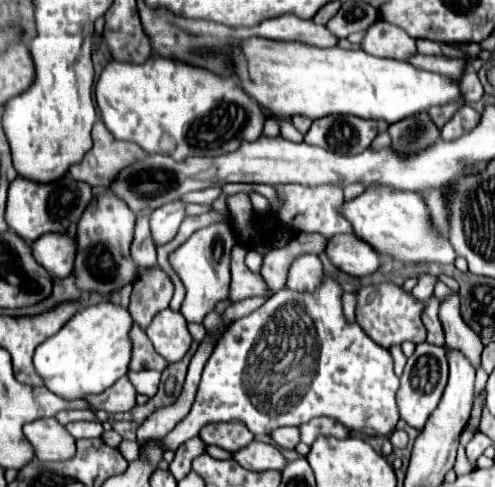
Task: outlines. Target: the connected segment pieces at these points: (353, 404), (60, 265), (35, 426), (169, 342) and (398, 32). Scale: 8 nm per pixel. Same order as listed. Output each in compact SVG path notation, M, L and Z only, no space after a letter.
M326 275L312 293L286 287L286 295L272 295L260 309L234 321L220 337L204 367L190 415L164 437L162 449L176 451L178 445L198 437L204 425L228 421L242 421L254 435L262 435L284 425L302 425L312 417L328 415L362 435L374 437L392 433L400 421L396 405L400 381L394 375L390 351L376 345L356 321L350 323L344 317L342 293L342 285Z
M48 233L46 237L38 237L32 245L32 255L52 277L68 277L72 273L76 243L66 233Z
M38 419L24 425L24 435L34 447L34 455L40 461L66 461L74 457L74 437L56 419Z
M164 309L162 313L158 313L158 317L154 317L154 321L144 331L152 341L154 349L168 363L180 361L192 343L192 337L186 327L186 319L182 317L182 313L176 313L170 309Z
M376 21L374 25L370 25L360 47L374 57L390 59L406 59L410 53L416 53L416 41L408 37L406 31L386 21Z

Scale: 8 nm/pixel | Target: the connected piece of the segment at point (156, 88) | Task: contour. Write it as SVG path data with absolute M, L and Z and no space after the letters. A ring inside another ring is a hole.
M150 57L144 63L130 61L110 61L100 73L94 86L94 95L100 121L108 131L120 139L140 145L146 153L170 155L178 161L194 155L216 157L220 153L230 153L238 149L242 141L254 141L262 135L264 115L258 109L258 103L250 99L238 85L224 77L216 77L206 69L190 67L182 61L170 61L164 57Z

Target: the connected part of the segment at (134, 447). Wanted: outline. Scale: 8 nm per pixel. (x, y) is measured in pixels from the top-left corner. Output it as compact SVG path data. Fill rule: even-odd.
M122 441L118 449L120 449L120 453L124 455L124 459L126 459L128 463L132 463L134 459L138 459L138 449L140 449L140 445L138 445L136 441Z

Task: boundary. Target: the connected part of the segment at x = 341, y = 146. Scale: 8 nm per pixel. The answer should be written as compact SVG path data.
M330 115L316 119L310 131L304 135L308 145L326 147L334 153L362 153L370 147L378 131L386 129L384 121L360 119L354 115Z

